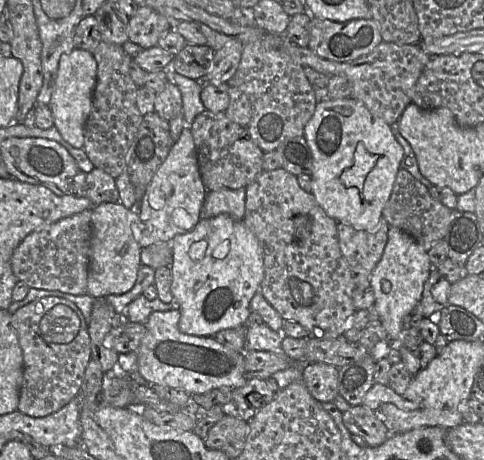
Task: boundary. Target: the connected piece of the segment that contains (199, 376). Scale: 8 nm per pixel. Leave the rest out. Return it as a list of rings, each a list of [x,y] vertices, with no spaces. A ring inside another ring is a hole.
[[[179,309],[155,311],[144,324],[146,333],[138,350],[138,371],[150,384],[165,385],[190,395],[203,394],[222,387],[237,388],[247,383],[244,352],[219,343],[213,336],[195,336],[179,330]]]

